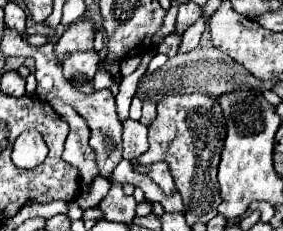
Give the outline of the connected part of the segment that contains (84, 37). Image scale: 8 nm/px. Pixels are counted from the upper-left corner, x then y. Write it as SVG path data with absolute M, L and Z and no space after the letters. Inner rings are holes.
M79 20L71 24L59 42L55 44L55 54L59 64L63 64L63 56L67 52L81 52L81 50L91 50L93 48L93 38L95 38L95 26L89 20Z

